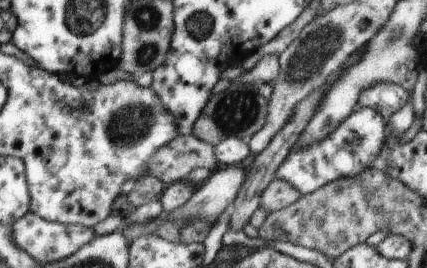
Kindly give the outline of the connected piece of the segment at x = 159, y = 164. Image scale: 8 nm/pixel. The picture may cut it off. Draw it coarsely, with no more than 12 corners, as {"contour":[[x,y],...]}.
{"contour":[[193,133],[159,148],[147,175],[165,185],[196,168],[219,167],[214,147]]}

